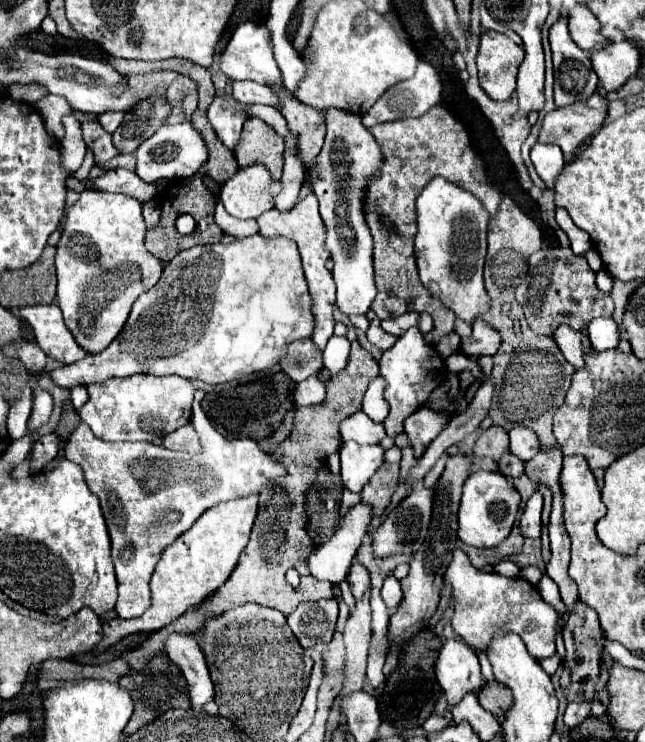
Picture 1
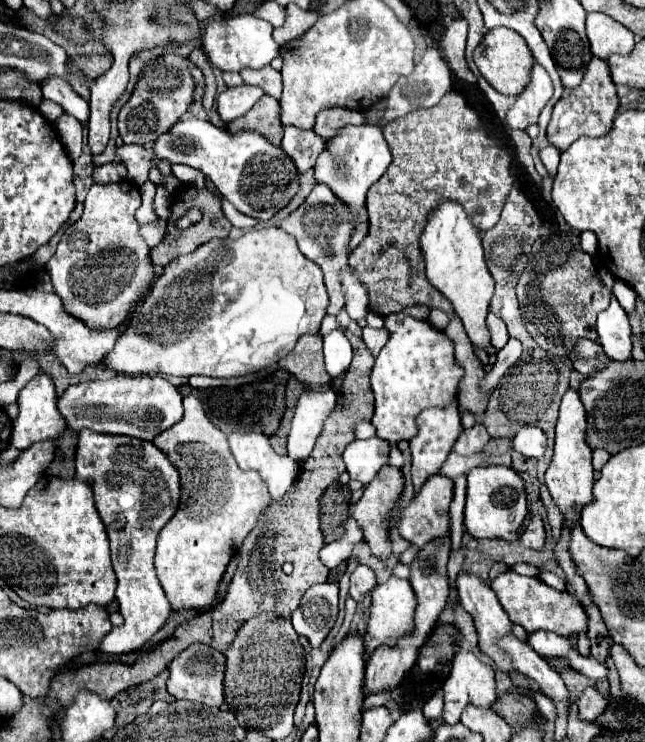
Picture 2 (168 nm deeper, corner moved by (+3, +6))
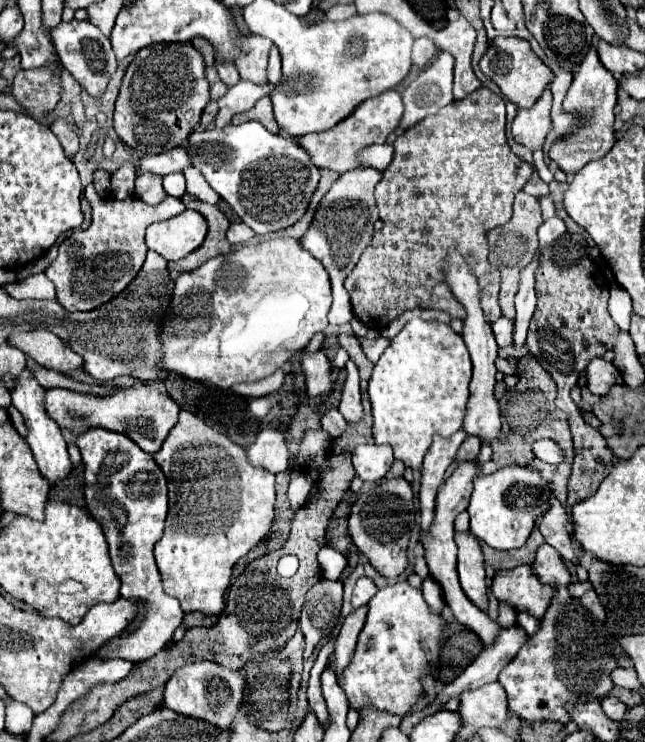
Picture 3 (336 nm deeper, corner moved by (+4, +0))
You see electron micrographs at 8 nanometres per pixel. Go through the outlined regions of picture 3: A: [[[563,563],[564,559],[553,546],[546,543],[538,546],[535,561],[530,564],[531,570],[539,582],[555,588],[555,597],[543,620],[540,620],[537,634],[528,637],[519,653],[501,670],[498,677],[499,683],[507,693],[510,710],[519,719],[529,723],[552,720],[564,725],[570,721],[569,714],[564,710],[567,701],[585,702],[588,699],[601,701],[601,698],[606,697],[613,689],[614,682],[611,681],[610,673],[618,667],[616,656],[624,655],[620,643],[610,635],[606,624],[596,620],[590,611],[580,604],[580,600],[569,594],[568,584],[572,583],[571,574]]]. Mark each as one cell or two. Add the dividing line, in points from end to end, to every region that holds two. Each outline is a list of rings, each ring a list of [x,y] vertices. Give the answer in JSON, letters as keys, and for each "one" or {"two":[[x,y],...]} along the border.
{"A":"one"}

